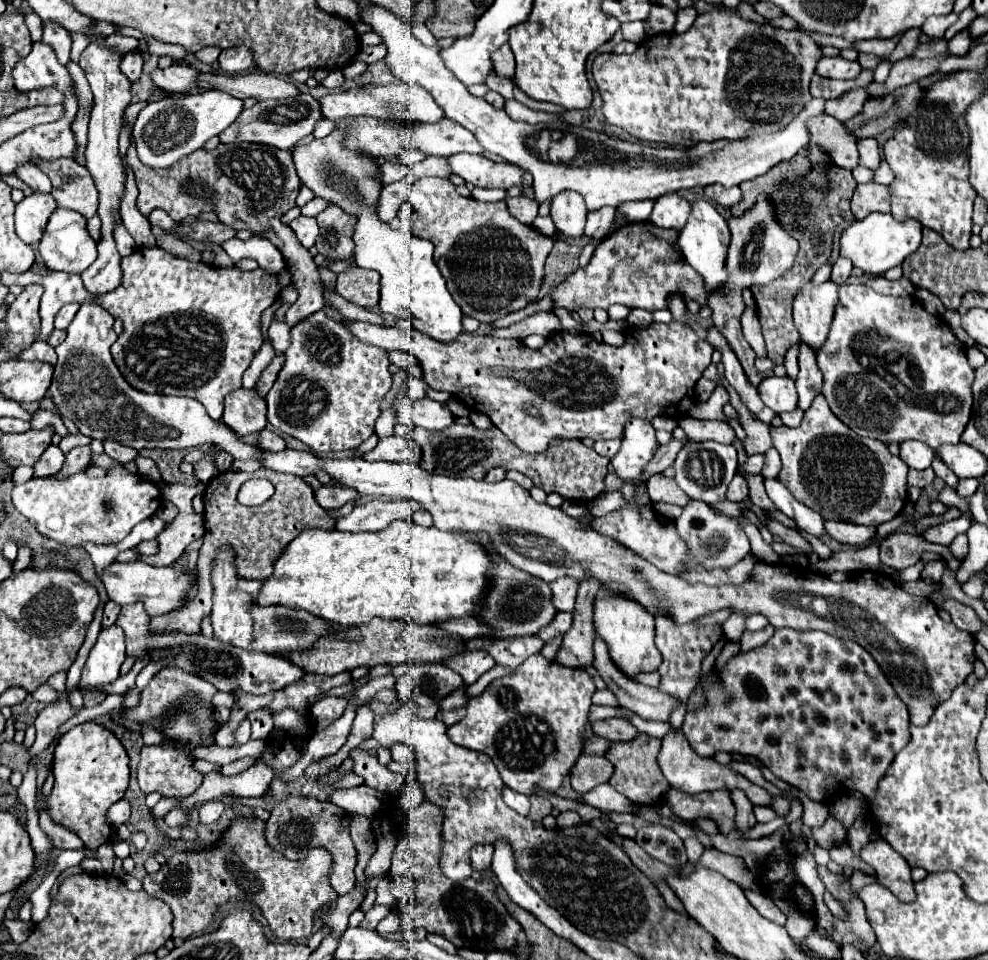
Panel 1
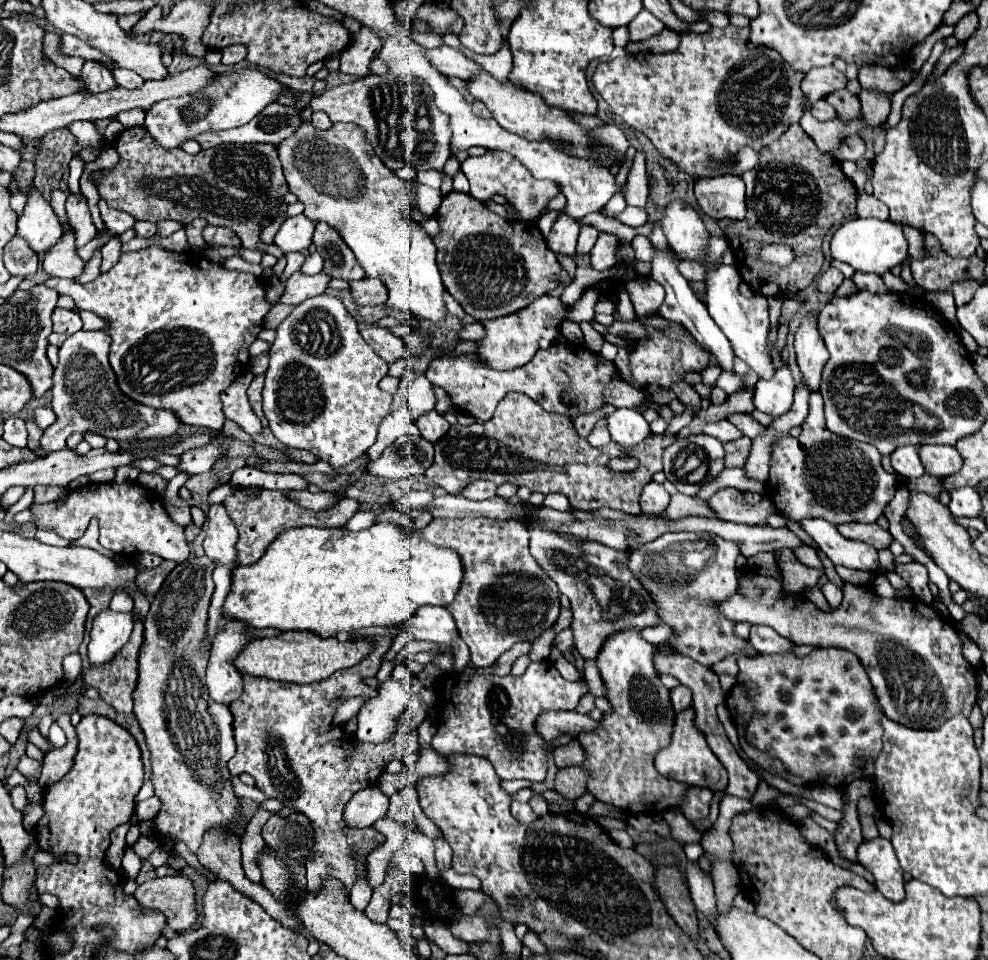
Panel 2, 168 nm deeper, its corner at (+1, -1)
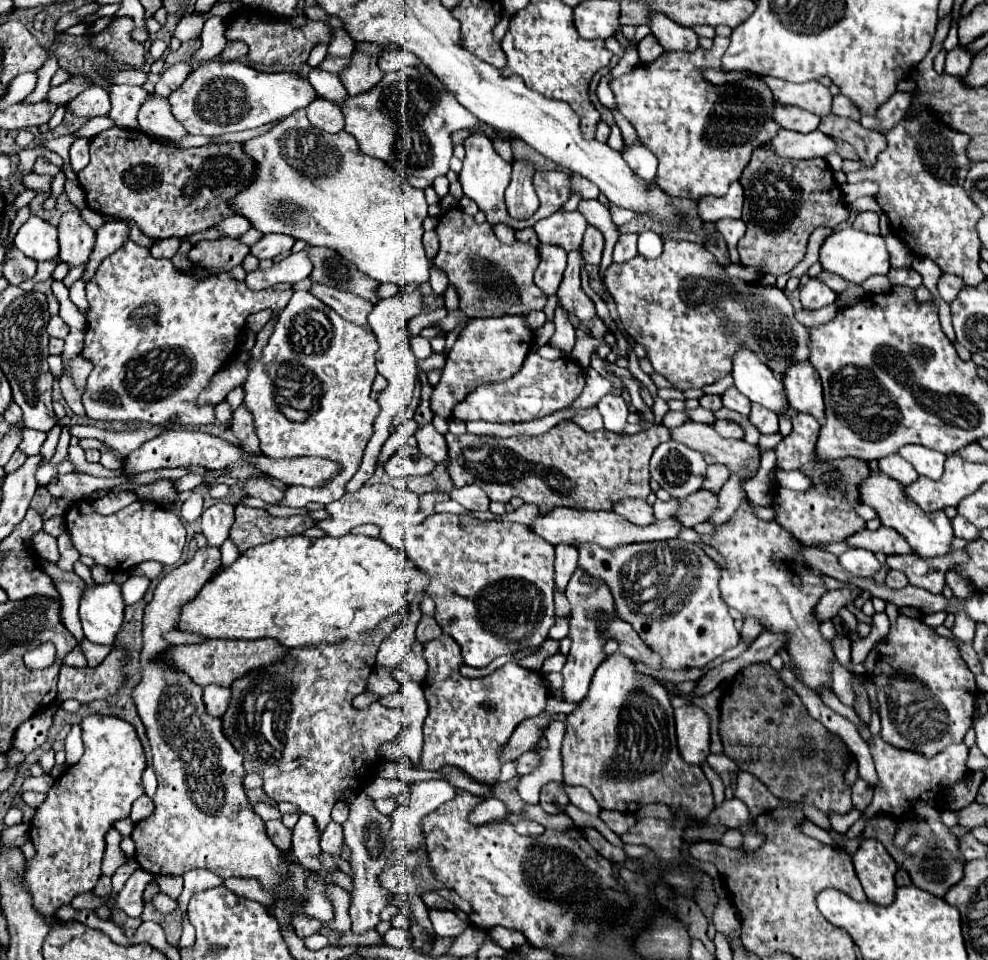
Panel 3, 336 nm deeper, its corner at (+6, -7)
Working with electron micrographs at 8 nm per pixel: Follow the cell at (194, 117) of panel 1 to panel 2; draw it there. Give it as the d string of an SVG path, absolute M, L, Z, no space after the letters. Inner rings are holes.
M239 68L235 72L215 74L205 88L193 94L155 102L145 112L145 128L151 132L151 136L155 136L157 144L163 144L163 148L179 148L181 142L195 138L199 132L227 130L247 124L259 116L265 106L277 102L287 90L291 88L257 68Z

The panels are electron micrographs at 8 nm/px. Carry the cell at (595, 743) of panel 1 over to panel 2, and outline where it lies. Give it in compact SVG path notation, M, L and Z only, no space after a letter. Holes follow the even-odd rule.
M571 740L569 744L559 746L559 748L553 750L553 760L555 760L557 768L579 766L583 762L583 758L585 758L585 754L583 754L583 748L577 740Z

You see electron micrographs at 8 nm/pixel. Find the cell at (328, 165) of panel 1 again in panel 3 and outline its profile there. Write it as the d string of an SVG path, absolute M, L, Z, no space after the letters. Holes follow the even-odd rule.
M296 110L294 114L290 114L290 118L284 118L280 124L276 124L270 132L258 136L258 138L252 138L248 142L244 142L244 150L256 160L256 180L250 184L250 188L246 188L242 194L238 194L232 204L236 208L236 212L240 216L246 216L252 226L256 230L260 230L262 234L270 234L270 232L284 232L284 234L290 234L294 236L296 240L304 240L308 246L328 246L328 248L334 248L336 252L340 252L346 260L354 262L358 266L360 272L368 274L370 278L374 278L376 282L382 282L382 284L396 284L398 282L410 282L410 284L424 284L428 282L430 278L430 260L426 258L426 252L424 252L424 246L422 246L422 234L424 234L424 228L422 228L422 220L428 216L428 204L424 200L424 192L422 190L416 190L408 184L408 180L398 172L398 170L392 170L390 166L386 166L382 160L376 160L376 158L370 158L366 154L360 152L358 148L358 142L352 134L348 132L338 132L338 134L328 134L328 132L322 132L318 128L314 128L308 118L306 118L306 112L304 110Z

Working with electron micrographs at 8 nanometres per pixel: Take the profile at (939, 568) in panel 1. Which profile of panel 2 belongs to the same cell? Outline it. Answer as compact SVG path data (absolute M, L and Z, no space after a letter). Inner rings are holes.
M909 562L909 564L901 564L897 568L897 574L913 588L915 596L919 600L923 600L925 604L931 604L933 596L929 592L929 580L927 580L927 570L923 564L917 564L917 562Z

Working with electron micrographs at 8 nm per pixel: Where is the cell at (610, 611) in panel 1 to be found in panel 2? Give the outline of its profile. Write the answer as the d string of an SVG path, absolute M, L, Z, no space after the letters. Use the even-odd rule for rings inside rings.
M637 630L619 632L603 644L603 648L597 656L597 668L599 668L599 674L605 684L605 698L611 704L611 714L603 714L597 728L593 728L591 732L581 732L577 736L581 748L585 750L585 762L581 764L581 768L589 774L587 790L597 800L611 804L615 808L621 808L623 812L631 812L631 814L637 814L643 810L663 812L667 808L681 806L685 800L685 790L689 788L683 782L661 776L653 766L655 754L663 746L669 746L673 724L675 724L675 710L671 706L669 690L661 684L661 680L653 668L653 660L651 660L653 652L655 652L655 646L645 642Z

